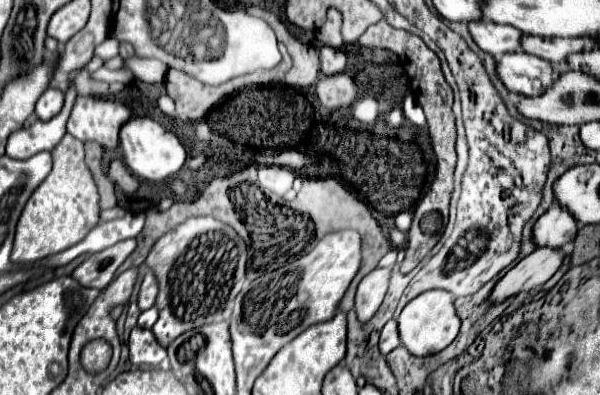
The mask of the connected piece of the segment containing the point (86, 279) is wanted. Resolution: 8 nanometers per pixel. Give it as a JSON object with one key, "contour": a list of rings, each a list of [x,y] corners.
{"contour":[[[124,239],[96,255],[90,255],[80,267],[76,267],[72,277],[80,281],[80,285],[84,287],[104,289],[112,281],[122,261],[134,251],[134,247],[136,247],[136,239]]]}

